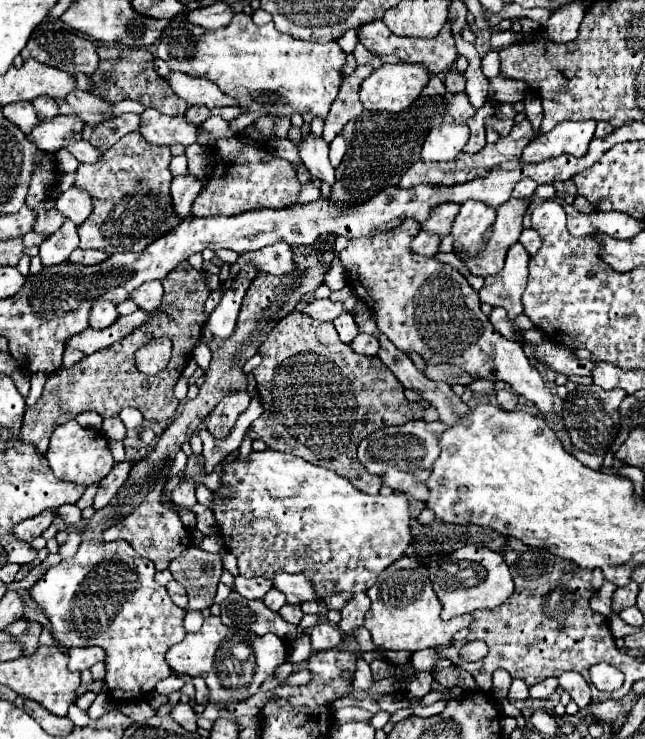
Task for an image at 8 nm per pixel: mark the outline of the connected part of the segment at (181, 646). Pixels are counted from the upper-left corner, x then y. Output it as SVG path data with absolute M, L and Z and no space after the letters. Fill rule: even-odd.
M209 615L203 623L203 627L197 633L187 633L187 637L173 645L167 651L167 663L175 673L195 675L203 677L209 685L211 703L221 703L227 699L243 701L247 691L247 697L255 695L261 689L261 683L265 679L275 677L275 669L287 661L287 645L283 639L277 639L277 635L243 635L241 631L233 631L221 623L219 617Z

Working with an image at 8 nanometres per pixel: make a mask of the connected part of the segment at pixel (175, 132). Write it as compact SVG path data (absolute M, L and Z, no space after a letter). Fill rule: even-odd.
M157 109L141 113L141 135L151 145L191 145L197 143L199 127L185 121L185 117L169 117Z

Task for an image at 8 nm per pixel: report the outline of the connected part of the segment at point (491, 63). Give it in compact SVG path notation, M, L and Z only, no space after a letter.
M487 51L485 57L481 59L481 69L483 73L491 79L495 75L499 75L499 53L497 51Z

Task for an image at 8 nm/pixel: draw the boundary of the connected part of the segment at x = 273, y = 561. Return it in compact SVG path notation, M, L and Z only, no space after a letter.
M273 449L255 453L251 451L249 463L233 459L225 465L223 489L213 495L211 511L219 523L219 535L227 551L235 553L239 573L243 577L267 577L275 573L299 573L305 575L319 599L335 593L359 593L367 591L379 577L379 573L401 559L411 545L411 515L405 495L367 495L355 489L345 477L311 465L309 461L291 453L279 453Z

